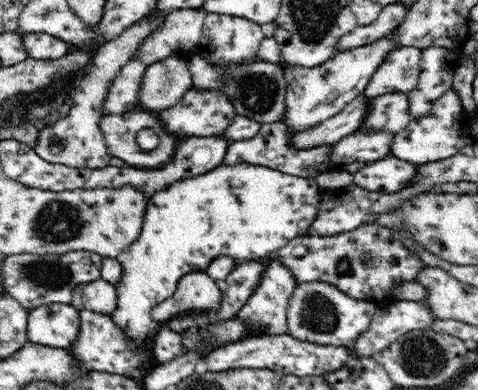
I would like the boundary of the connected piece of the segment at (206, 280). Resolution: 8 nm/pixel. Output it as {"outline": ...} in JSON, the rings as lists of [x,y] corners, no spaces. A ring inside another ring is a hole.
{"outline":[[[194,271],[182,275],[174,293],[153,307],[150,317],[165,323],[185,311],[213,312],[220,307],[220,301],[222,301],[222,293],[216,287],[215,279],[205,271]]]}

